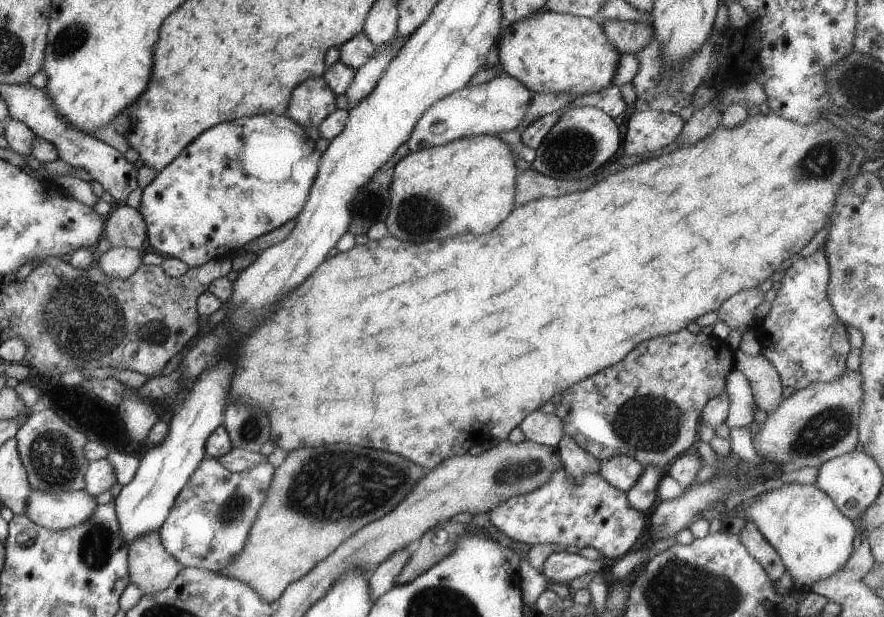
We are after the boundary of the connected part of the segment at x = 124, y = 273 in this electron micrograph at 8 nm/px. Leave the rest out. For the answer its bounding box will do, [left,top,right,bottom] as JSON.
[95,247,140,279]

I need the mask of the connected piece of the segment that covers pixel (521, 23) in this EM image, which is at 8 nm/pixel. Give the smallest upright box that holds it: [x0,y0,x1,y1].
[496,12,620,97]

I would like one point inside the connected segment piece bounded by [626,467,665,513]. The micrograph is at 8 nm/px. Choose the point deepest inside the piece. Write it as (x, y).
(640, 496)

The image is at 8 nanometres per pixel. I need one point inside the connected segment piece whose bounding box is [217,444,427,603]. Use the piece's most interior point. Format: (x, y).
(317, 497)

